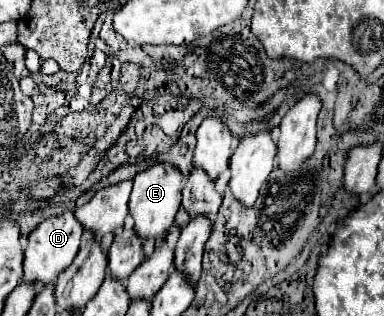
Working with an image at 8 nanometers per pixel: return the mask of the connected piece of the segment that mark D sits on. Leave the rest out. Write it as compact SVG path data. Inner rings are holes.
M71 210L63 212L61 216L51 216L43 220L31 234L29 234L29 244L25 248L25 276L23 282L35 282L35 284L55 284L57 276L73 262L77 250L79 250L79 240L83 234L83 226L79 220L73 216Z

